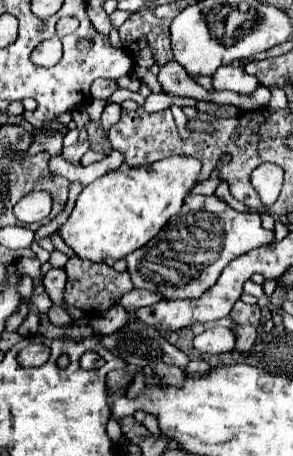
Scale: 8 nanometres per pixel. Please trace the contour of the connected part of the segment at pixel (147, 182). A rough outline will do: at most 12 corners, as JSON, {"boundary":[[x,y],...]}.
{"boundary":[[193,156],[85,186],[63,240],[91,262],[147,244],[199,184]]}

